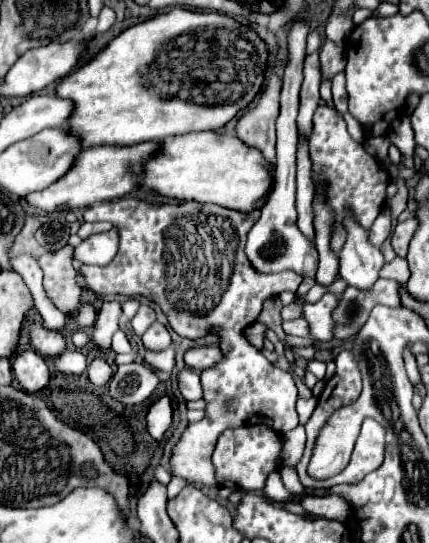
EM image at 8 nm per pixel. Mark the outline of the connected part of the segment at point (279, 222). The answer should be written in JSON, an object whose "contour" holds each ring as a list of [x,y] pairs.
{"contour":[[[296,19],[288,33],[288,65],[284,71],[284,85],[280,97],[280,115],[276,119],[276,171],[274,171],[274,189],[268,195],[266,205],[262,207],[260,219],[248,233],[246,241],[246,257],[250,265],[258,273],[280,273],[280,271],[294,271],[302,277],[314,277],[318,269],[318,253],[316,247],[304,237],[304,233],[296,227],[296,207],[294,207],[294,193],[296,193],[296,117],[298,117],[298,103],[300,103],[300,85],[302,85],[302,61],[306,55],[306,35],[308,35],[308,21]]]}

